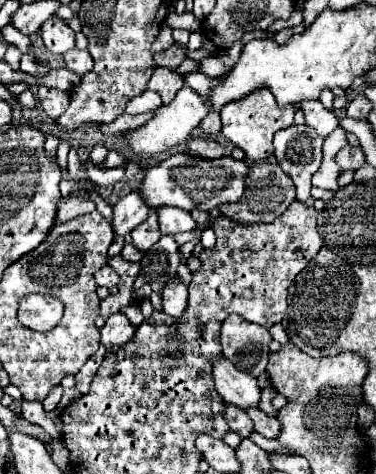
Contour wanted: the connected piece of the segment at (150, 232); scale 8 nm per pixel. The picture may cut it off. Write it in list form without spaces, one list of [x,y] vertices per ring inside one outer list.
[[[151,210],[147,220],[143,224],[139,224],[133,232],[131,232],[131,238],[133,238],[133,244],[137,248],[151,248],[159,238],[161,238],[161,232],[159,232],[159,220],[157,220],[157,210]]]

